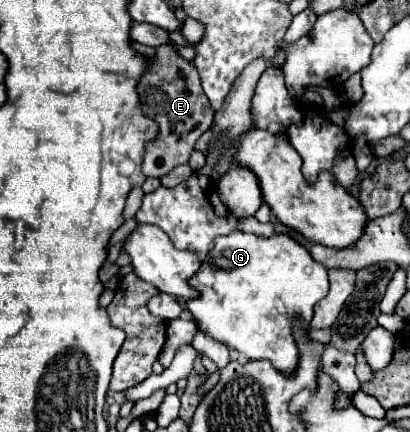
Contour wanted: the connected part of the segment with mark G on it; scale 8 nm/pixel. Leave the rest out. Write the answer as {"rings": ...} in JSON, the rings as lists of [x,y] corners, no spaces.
{"rings":[[[231,232],[217,238],[215,248],[209,252],[209,260],[205,260],[195,278],[191,278],[191,286],[195,286],[201,296],[189,300],[187,308],[191,310],[203,332],[247,356],[249,360],[269,360],[279,372],[291,378],[295,376],[295,368],[299,366],[299,348],[295,344],[291,320],[301,318],[303,330],[309,328],[313,306],[329,292],[329,278],[327,268],[315,262],[309,250],[301,246],[293,236],[275,232],[273,236],[263,238],[257,234]]]}

